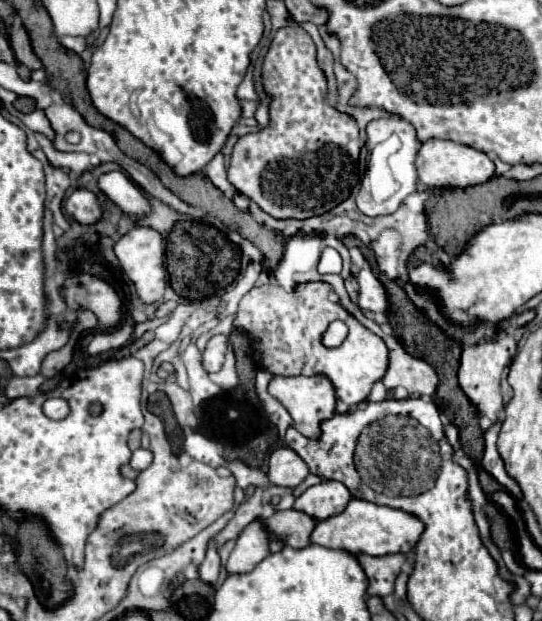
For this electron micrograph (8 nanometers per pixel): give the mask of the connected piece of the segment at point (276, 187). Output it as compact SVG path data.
M300 26L280 28L272 40L266 54L264 66L264 90L272 96L270 102L270 124L256 134L242 136L232 152L228 182L238 194L254 200L266 214L278 220L304 220L312 216L322 216L344 202L352 188L358 184L358 126L354 118L340 114L324 102L326 78L316 64L316 48L310 36Z

